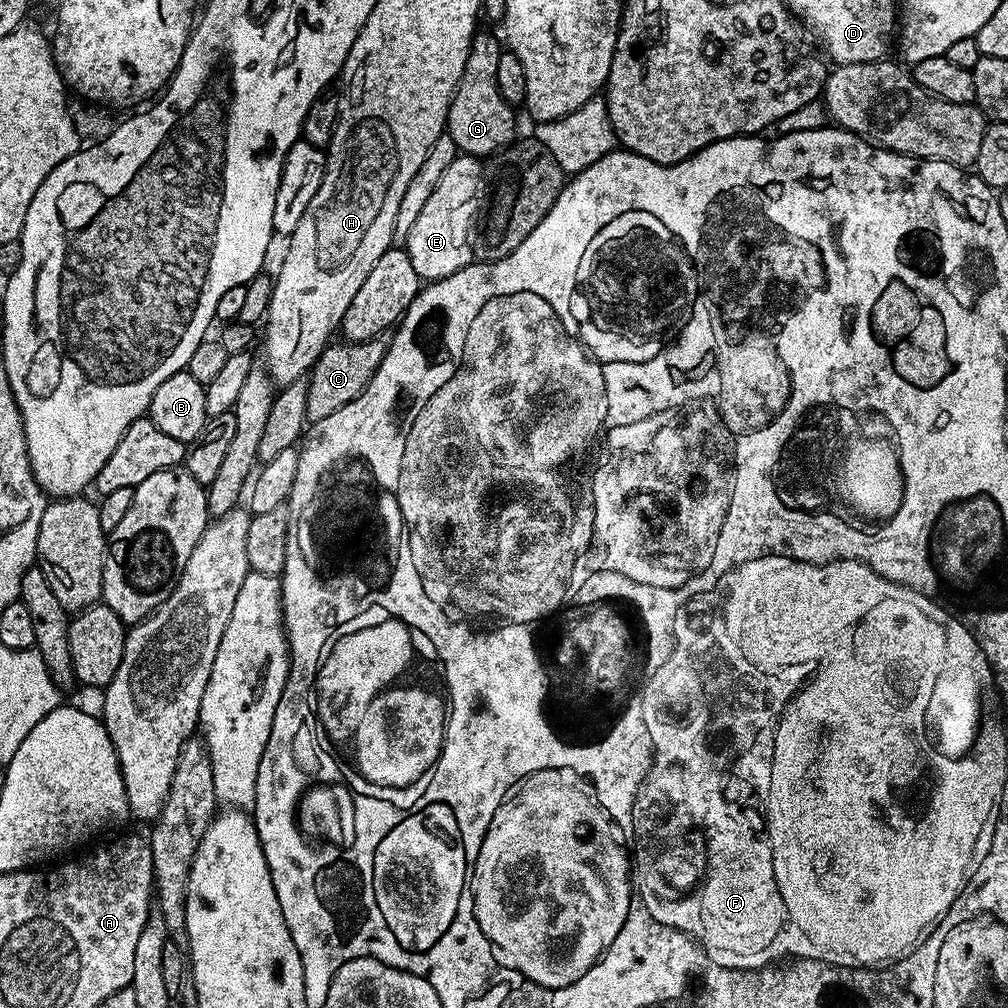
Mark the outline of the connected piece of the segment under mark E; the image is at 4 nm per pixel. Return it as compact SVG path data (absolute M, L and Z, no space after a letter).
M457 154L442 178L438 178L438 186L434 186L434 194L430 194L414 226L410 226L406 251L421 281L441 280L473 263L470 233L473 231L472 215L476 212L476 195L480 192L480 164L475 156Z

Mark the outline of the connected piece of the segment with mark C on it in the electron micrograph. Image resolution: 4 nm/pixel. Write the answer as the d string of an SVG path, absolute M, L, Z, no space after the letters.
M383 339L363 340L357 344L351 342L329 343L324 349L323 354L316 360L316 365L308 373L306 379L308 382L308 393L306 394L306 416L309 421L315 422L322 418L330 418L334 410L342 410L362 390L367 388L370 378L378 370L382 358L388 352L388 344Z

